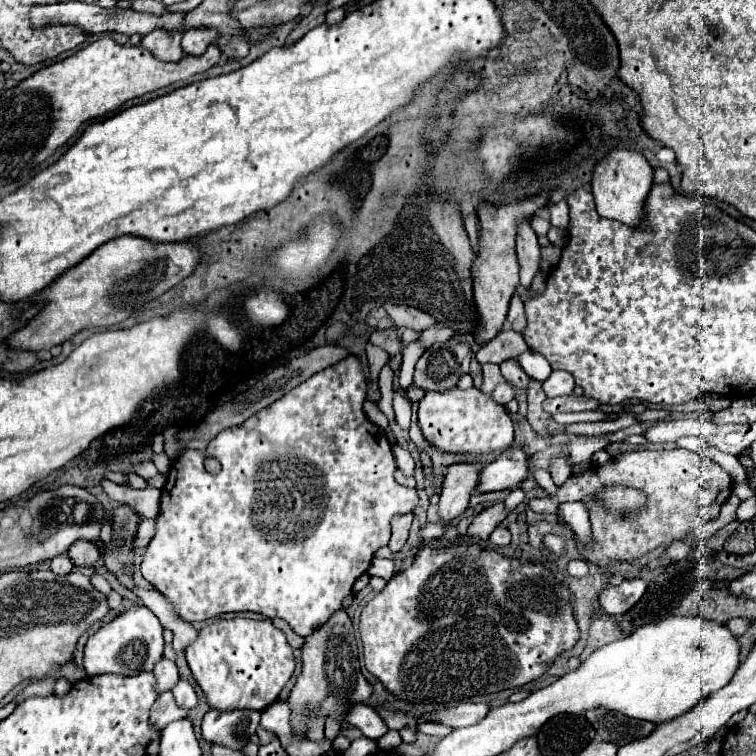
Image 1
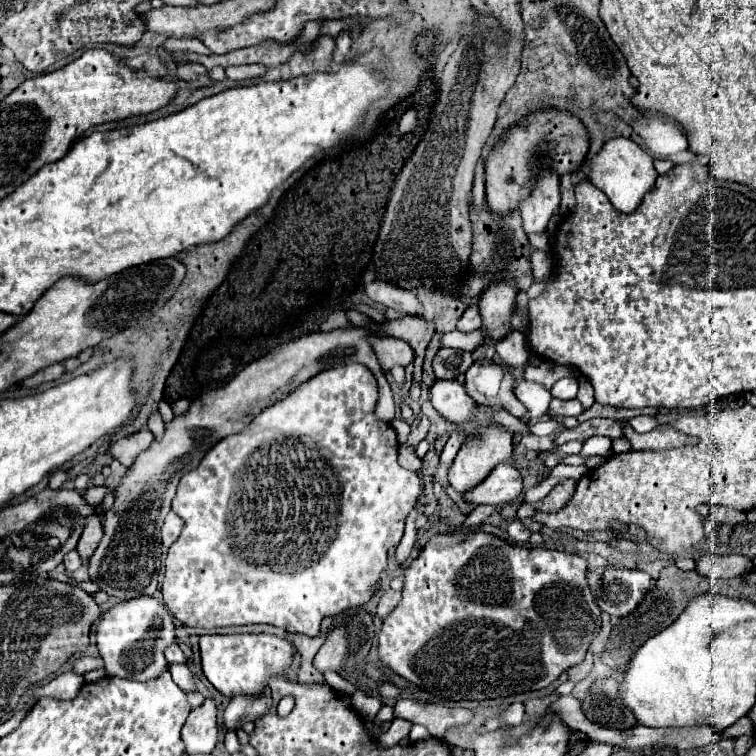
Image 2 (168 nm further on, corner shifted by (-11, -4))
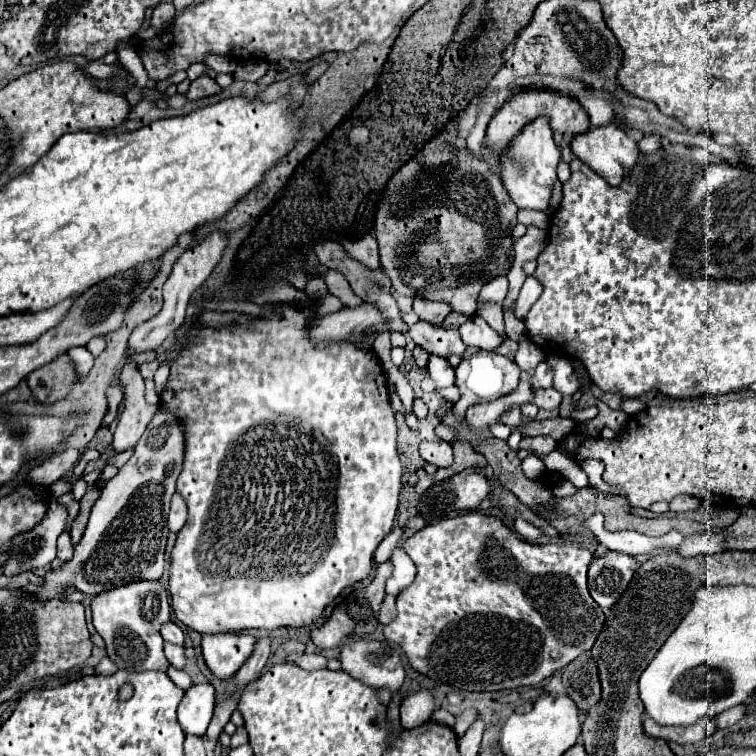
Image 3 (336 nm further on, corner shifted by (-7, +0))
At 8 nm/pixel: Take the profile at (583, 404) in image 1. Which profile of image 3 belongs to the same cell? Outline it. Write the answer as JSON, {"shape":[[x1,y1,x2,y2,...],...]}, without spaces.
{"shape":[[554,387,534,389,534,401,532,403,538,405,540,409,556,409,562,403,562,395]]}

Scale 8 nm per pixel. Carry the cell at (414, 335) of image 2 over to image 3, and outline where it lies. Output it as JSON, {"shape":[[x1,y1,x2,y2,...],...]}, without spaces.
{"shape":[[416,297,412,311,420,317,420,321,440,325,444,321,444,317,450,313,450,305,442,303,442,301,424,301,424,299]]}

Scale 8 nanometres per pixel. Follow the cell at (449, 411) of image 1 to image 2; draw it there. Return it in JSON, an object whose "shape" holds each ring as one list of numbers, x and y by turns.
{"shape":[[436,379,430,387,430,401,442,417,458,425,472,419,472,411,476,411,476,403,456,379]]}

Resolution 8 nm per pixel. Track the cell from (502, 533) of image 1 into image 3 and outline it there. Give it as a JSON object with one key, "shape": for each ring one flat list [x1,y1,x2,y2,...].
{"shape":[[518,517,518,519,514,521,514,529,516,529,516,533,520,533,526,541,534,541,534,539,538,539,538,537,542,535,542,531,540,531,538,527,534,527,532,523,524,521,522,517]]}

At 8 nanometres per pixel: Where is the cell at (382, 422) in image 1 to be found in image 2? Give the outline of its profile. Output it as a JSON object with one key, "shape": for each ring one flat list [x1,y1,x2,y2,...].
{"shape":[[342,327,328,333,316,331,278,345,258,361,246,365,226,385,202,393,186,413,176,415,170,423,166,423,164,433,136,457,132,467,128,467,114,491,114,505,104,511,104,535,88,559,88,575,92,583,96,583,100,591,118,599,154,595,162,569,162,525,170,513,170,503,182,473,192,471,216,441,242,431,244,425,258,415,258,411,286,397,294,387,314,377,318,371,348,363,362,363,374,373,380,387,376,417,392,421,392,389,380,371,376,353,368,341,368,331,364,327]]}

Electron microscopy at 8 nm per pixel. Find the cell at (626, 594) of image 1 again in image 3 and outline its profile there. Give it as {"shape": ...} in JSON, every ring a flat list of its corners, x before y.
{"shape":[[610,551,602,557,594,557,588,569,588,589,592,599,610,609,626,591,632,575,638,569,638,561,630,555]]}

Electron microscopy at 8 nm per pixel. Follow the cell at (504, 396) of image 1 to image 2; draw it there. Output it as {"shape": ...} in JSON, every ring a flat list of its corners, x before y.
{"shape":[[520,381,516,387,516,397,526,405,527,414,521,419,521,422,528,424,533,418,539,418,548,411,550,405,550,391,540,385,540,383,532,383,532,381]]}

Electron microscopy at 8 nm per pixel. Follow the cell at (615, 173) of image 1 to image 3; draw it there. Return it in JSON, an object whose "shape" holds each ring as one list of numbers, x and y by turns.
{"shape":[[614,123,606,125,606,127,598,127,598,129,592,129,588,131,586,135,576,135,570,143,574,155,586,163,592,171,596,171,600,177,604,177,608,181,608,185,612,187,618,187,626,175,632,171,632,167,638,163,638,157,640,157,640,149,638,149,638,143,634,139,630,139,620,127,616,127]]}

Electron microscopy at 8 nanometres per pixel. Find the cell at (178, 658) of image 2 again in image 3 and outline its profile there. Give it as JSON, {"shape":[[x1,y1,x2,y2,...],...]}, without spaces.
{"shape":[[166,623,162,629,160,629,160,633,162,633,162,637,164,637,164,641,168,641,168,643,184,643,184,633,182,633,182,629,176,625,176,623]]}

